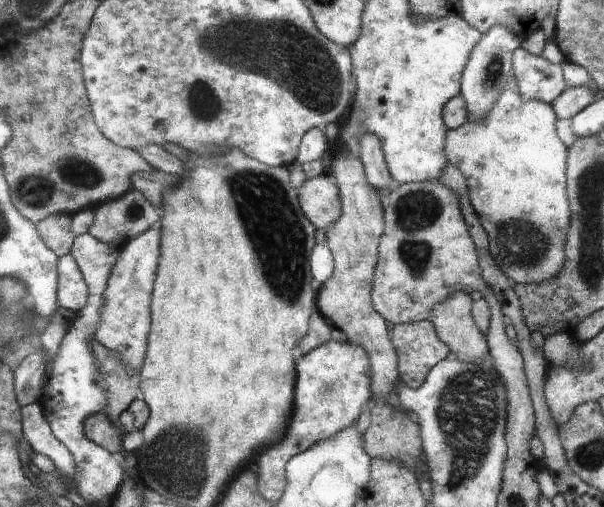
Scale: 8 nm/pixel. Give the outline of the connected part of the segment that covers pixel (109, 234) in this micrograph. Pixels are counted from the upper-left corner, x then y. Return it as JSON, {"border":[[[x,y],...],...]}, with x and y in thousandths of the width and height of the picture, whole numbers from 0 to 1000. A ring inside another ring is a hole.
{"border":[[[224,371],[161,408],[161,422],[162,434],[147,458],[171,477],[199,479],[202,487],[250,454],[270,428],[268,414]]]}

